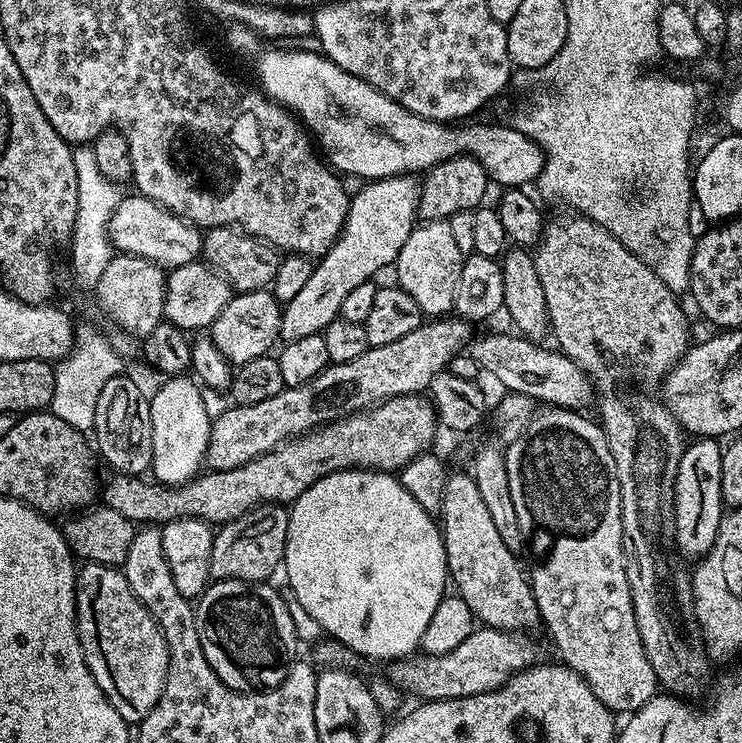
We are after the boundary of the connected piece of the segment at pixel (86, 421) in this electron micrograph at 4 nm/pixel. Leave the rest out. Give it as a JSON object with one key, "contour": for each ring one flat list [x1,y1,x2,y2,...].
{"contour":[[77,323,74,328,74,343,71,352,55,365,54,398,50,410,62,422,88,434,96,427,98,394,110,378,125,371,125,357,119,356,110,346,107,337,92,324]]}

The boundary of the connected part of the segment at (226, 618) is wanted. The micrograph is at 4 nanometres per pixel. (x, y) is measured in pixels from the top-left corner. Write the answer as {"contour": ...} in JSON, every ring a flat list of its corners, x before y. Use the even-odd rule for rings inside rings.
{"contour":[[217,580,209,583,203,594,195,601,196,629,206,662,214,674,227,688,236,692,258,692,278,686,288,673,288,666,297,659,296,623,297,617,286,610,283,595,271,588,272,584,248,583,236,580]]}

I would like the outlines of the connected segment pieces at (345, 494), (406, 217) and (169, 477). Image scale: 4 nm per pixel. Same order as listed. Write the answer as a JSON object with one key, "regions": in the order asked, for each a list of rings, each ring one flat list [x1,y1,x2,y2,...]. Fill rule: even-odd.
{"regions":[[[344,468,340,472,326,474,321,480,314,482,314,486,305,490,297,500,293,500,288,518,289,530,286,534,282,572,288,575,287,587,300,605,301,613,305,617,308,615,314,623,321,624,331,639,345,644,351,652,356,653,357,657,369,656,372,660,384,660,383,662,411,657,421,647,426,626,430,626,430,618,434,618,434,610,438,610,450,584,444,538,433,513,422,510,422,506,418,506,418,502,410,498,409,492,401,486,393,473,374,472,366,468]],[[415,175,388,176,384,180,374,180,363,185,360,193,353,195,348,202,348,217,339,238,332,244,326,255,315,261,310,282,295,298,283,305,280,314,280,340,287,342,298,338,310,338,323,333,330,322,334,322,342,310,342,302,346,294,351,294,362,282,376,278,383,268,391,269,398,258,398,250,410,238,413,228,418,223,418,209,420,206,420,180]],[[187,375,174,376,165,379,163,383,156,393,151,393,148,401,152,435,150,472,151,475,156,475,153,476,155,483,176,488,179,484,188,484,201,475,206,464,213,417,208,416,208,408,204,405,205,393,195,379]]]}

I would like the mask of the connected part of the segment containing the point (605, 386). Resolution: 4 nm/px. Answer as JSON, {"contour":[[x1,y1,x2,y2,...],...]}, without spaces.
{"contour":[[567,214,568,216,556,216,547,221,544,225,544,233,540,236,540,241,532,252,534,270,538,270,538,282,542,282,542,290,546,293,546,306,548,307,548,319,550,321,550,332,558,343,559,351,569,356,592,381,595,395,600,400,600,416,598,423,603,428,610,454,614,458,614,466,618,474,618,486,620,487,620,517,622,518,622,538,624,539,624,565,626,566,626,578,630,582,630,594,632,595,632,605,634,606,634,618,638,622,638,634,642,638,642,646,646,650,646,658,650,658,650,666,654,666,654,674,659,687,665,693,679,696,681,698,696,698,700,691,708,684,708,675,711,674,713,665,710,663,708,648,704,644,704,636,700,633,700,623,696,621,696,611,694,610,694,598,692,597,692,578,689,569,684,569,685,561,670,547,676,538,676,527,674,526,674,486,676,485,676,471,678,462,682,458,686,447,686,436,682,431,680,423,672,416,672,412,659,399,647,396,644,392,620,392,620,376,645,376,648,380,659,381,667,376,671,368,683,358,685,352,690,347,688,340,688,316,684,313,684,308,679,304,677,293,672,292,654,274,654,270,641,257,634,253,618,238,614,238,612,232,606,231,601,224,596,224,592,220,587,220,579,214]]}

